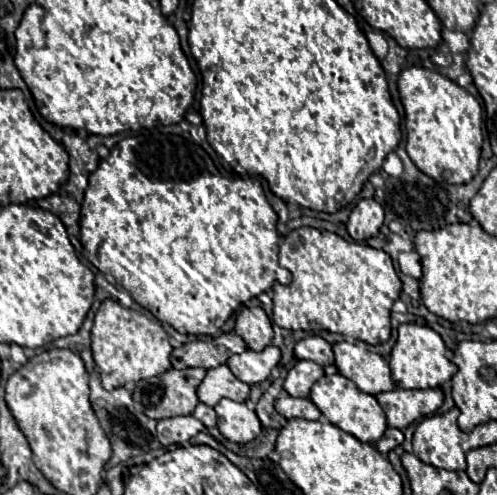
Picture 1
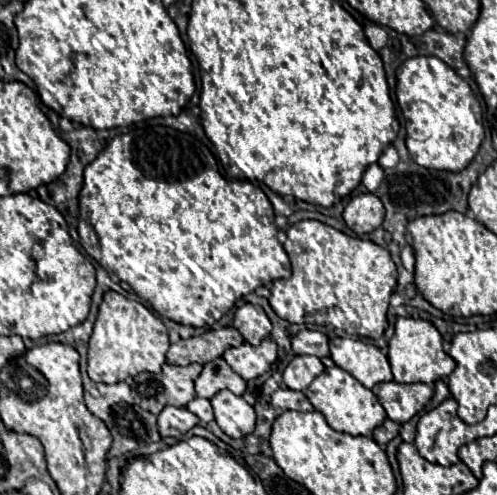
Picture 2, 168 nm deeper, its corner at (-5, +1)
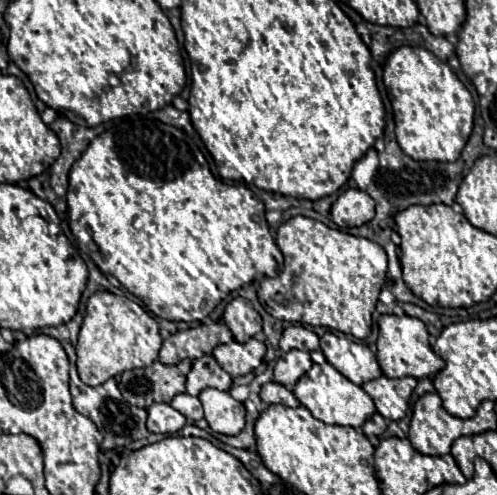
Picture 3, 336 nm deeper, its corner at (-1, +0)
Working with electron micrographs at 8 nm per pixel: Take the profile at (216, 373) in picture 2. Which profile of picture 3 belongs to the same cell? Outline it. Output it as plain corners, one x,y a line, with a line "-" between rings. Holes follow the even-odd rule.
202,356
192,362
192,370
186,378
186,392
190,396
198,396
204,388
230,390
230,386
230,374
214,360
214,356

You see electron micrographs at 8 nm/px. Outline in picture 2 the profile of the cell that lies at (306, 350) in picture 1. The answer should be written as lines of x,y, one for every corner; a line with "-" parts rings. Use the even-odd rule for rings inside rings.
302,329
292,337
292,351
296,355
316,355
316,357
328,357
328,337
320,331
312,331
312,329

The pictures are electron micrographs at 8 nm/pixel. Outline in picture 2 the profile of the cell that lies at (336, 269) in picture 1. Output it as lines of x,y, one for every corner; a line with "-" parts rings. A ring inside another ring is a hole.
304,219
286,229
286,241
284,249
292,263
292,275
290,279
276,279
270,289
270,307
274,313
290,323
306,323
306,325
332,325
336,329
342,329
346,333
356,333
360,337
378,339
382,337
388,321
388,301
396,287
396,265
388,253
388,249
372,243
370,239
350,237
330,225
324,225
316,219

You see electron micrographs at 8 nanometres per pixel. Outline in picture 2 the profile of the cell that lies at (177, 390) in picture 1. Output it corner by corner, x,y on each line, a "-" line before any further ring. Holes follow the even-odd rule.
166,363
158,375
138,373
132,383
134,401
142,409
156,415
166,405
186,407
186,403
196,397
194,381
200,375
200,371
202,371
200,363
192,363
186,367

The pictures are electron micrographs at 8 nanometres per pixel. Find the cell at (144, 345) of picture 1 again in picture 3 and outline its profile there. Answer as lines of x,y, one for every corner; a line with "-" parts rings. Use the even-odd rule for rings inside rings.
98,290
90,296
86,306
86,318
80,328
76,354
78,354
78,374
88,386
100,386
108,378
122,374
124,370
148,368
158,360
162,346
162,336
158,322
134,300
126,296
116,296
106,290

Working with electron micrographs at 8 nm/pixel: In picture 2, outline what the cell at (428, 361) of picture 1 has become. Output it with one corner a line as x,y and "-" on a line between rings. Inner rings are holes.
398,317
394,327
394,337
388,343
388,361
396,383
426,383
432,385
440,377
448,377
456,363
442,347
442,335
438,329
424,321
412,317

